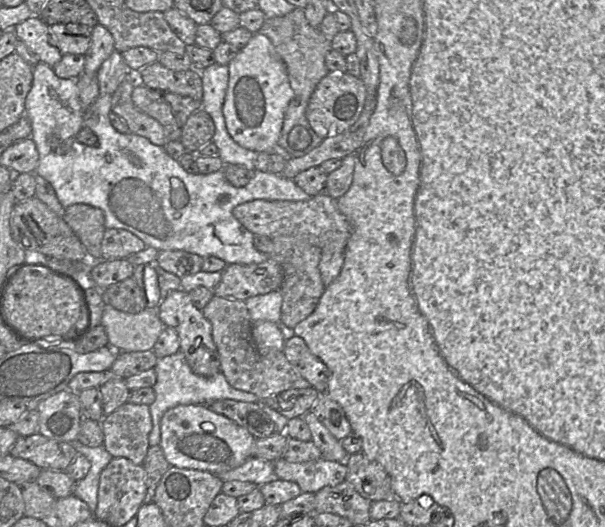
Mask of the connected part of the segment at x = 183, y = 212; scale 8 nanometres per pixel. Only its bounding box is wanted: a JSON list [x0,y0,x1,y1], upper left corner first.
[24,62,311,264]

